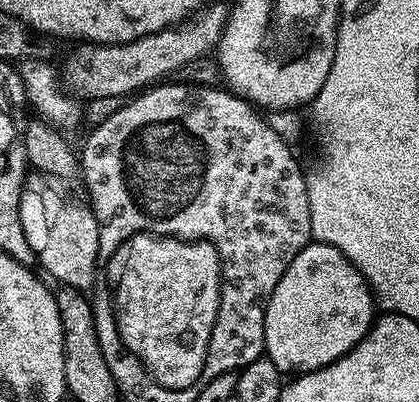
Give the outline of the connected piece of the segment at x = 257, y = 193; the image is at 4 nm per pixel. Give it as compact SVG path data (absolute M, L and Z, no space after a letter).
M162 82L127 101L110 115L108 119L89 129L90 137L86 145L80 148L80 176L86 179L88 203L94 210L94 217L98 223L98 258L99 261L109 261L110 255L133 236L142 232L149 232L151 236L172 236L176 240L206 240L218 250L218 257L222 263L222 300L218 304L218 317L212 326L212 338L208 342L206 365L202 371L202 380L216 378L221 372L234 372L246 368L252 362L263 359L266 351L264 338L264 318L266 317L266 303L276 290L276 282L284 278L284 270L311 243L310 207L308 206L308 190L306 189L306 172L298 165L294 157L295 149L286 144L272 130L269 121L258 115L259 111L249 101L235 96L227 89L218 86L197 86L188 83Z

